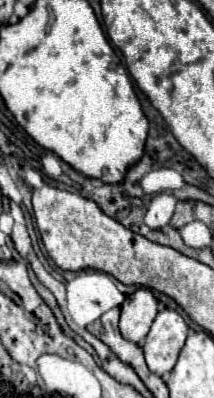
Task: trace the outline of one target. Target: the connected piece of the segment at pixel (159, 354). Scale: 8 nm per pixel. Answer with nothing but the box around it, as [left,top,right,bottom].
[144,309,188,375]

